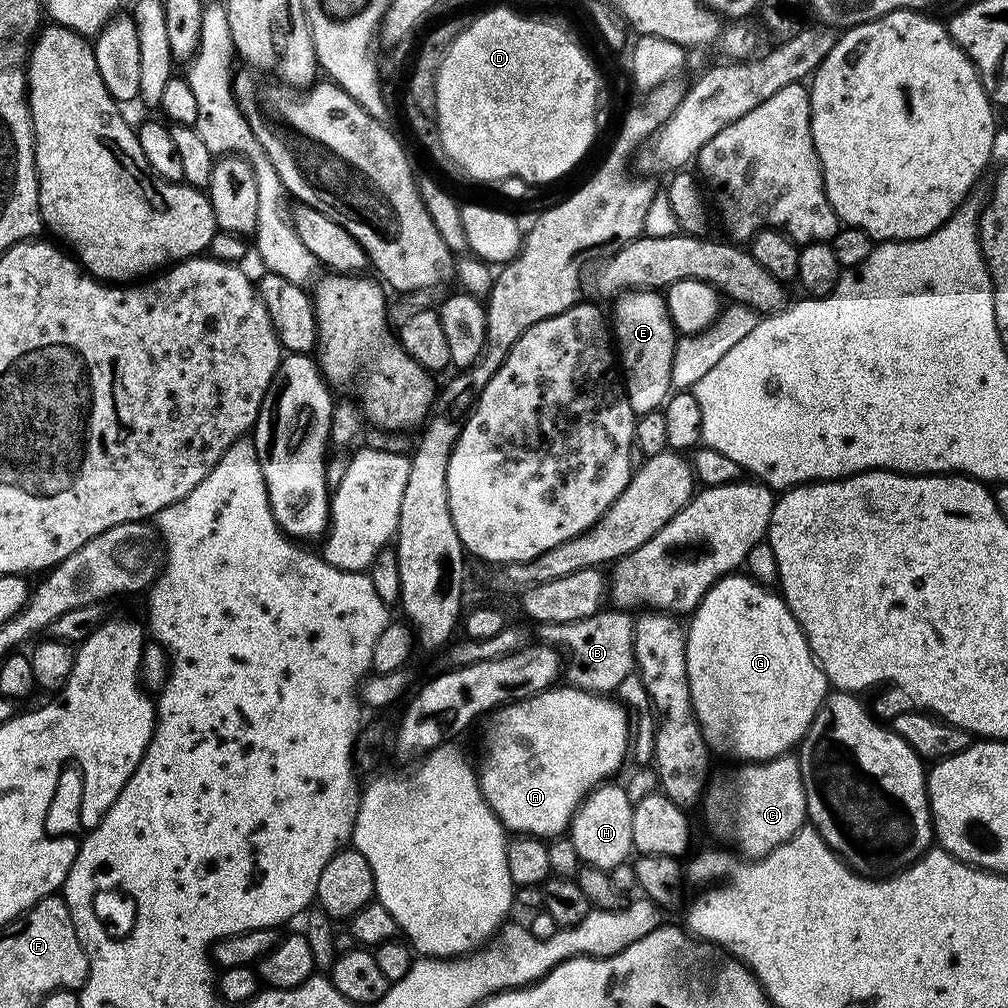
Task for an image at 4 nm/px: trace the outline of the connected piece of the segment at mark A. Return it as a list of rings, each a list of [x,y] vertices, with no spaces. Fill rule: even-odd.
[[[553,686],[525,700],[513,700],[487,717],[484,761],[478,764],[478,779],[486,802],[509,833],[541,838],[567,833],[572,816],[588,793],[615,777],[612,775],[623,766],[630,753],[630,712],[619,699],[571,686],[560,687]]]

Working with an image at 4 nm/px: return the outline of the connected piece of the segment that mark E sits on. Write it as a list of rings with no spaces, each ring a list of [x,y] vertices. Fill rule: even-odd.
[[[629,290],[615,301],[616,317],[611,317],[610,324],[614,329],[614,344],[618,349],[618,364],[622,369],[622,383],[628,394],[630,406],[637,416],[647,412],[663,409],[665,400],[673,391],[671,380],[671,362],[674,360],[675,346],[678,339],[676,328],[668,316],[668,305],[665,297],[656,290]]]

